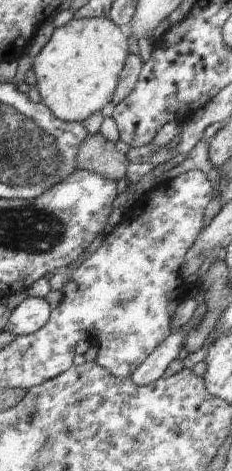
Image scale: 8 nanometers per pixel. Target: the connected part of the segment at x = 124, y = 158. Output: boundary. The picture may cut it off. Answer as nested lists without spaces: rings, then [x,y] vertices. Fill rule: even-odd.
[[[100,133],[84,139],[78,151],[79,169],[100,173],[112,181],[118,182],[126,178],[124,175],[128,164],[130,164],[128,155],[118,152],[116,145]]]

